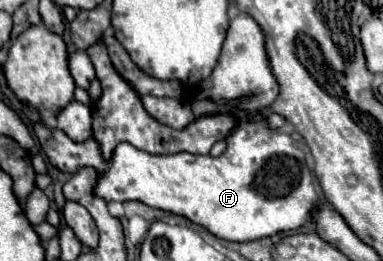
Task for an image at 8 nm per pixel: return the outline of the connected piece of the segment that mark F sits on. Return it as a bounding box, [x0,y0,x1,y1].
[35,122,319,242]

